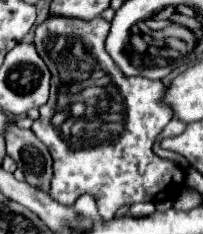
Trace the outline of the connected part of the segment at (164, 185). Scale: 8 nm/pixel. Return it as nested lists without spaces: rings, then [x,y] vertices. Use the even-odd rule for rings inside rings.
[[[50,16],[36,28],[34,38],[40,58],[52,72],[50,100],[40,108],[40,118],[32,126],[54,158],[50,196],[64,206],[74,206],[82,194],[90,194],[102,218],[112,218],[120,208],[136,202],[174,198],[184,188],[182,168],[152,150],[158,134],[172,120],[172,112],[162,104],[166,86],[124,76],[104,50],[108,28],[110,22],[100,16],[90,22]],[[56,44],[64,44],[58,58],[52,52]],[[56,120],[64,124],[56,126]]]

